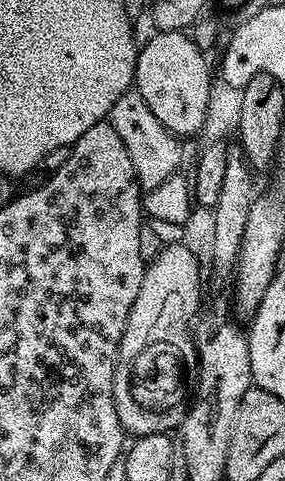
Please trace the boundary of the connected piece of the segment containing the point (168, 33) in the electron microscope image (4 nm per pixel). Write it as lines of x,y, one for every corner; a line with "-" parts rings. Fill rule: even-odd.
162,30
153,33
148,43
139,47
136,55
136,77
134,89
141,94
142,100
149,106
150,111
162,122
169,133
180,140
199,135
206,120
207,105
210,102
210,92
214,81
213,75
208,75
208,62
202,51
196,47
187,33
179,30

